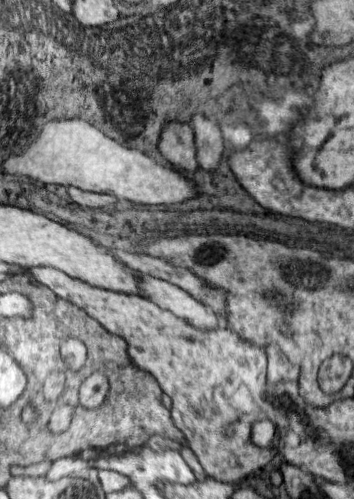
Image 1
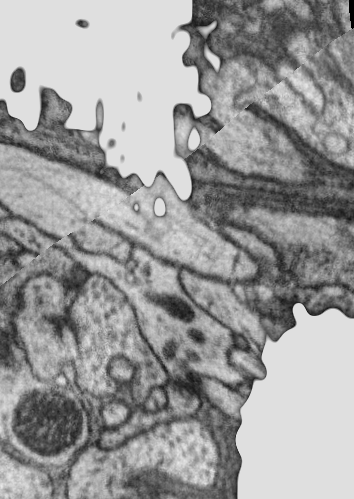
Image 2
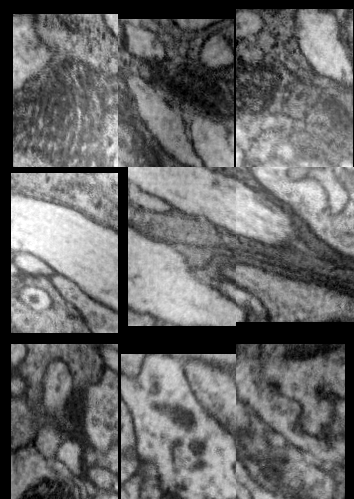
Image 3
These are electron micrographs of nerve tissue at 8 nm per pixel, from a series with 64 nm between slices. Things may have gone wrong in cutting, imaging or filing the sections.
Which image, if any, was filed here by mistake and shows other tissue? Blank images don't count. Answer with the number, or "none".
none

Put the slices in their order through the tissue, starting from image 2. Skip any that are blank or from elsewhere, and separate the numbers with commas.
2, 3, 1

